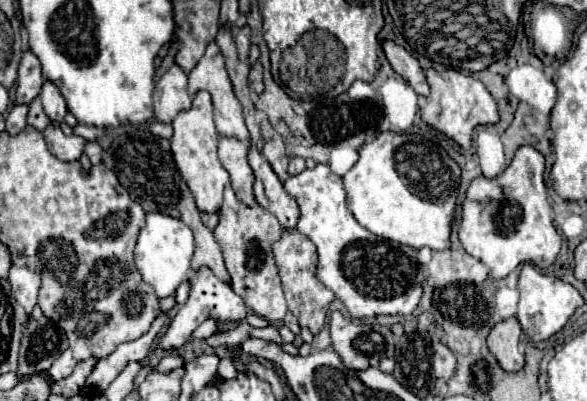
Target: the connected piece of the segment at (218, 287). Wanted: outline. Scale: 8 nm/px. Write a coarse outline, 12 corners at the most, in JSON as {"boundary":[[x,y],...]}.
{"boundary":[[210,268],[194,272],[188,302],[166,334],[180,348],[206,318],[242,322],[248,306]]}

